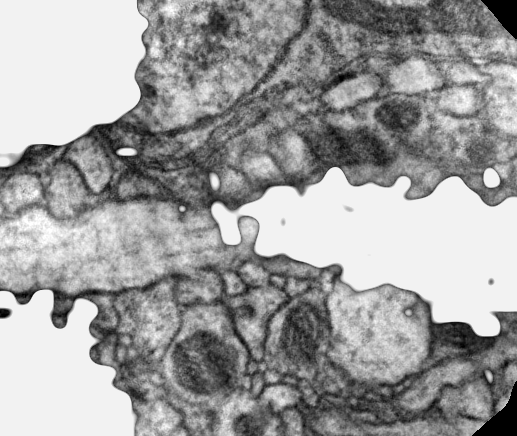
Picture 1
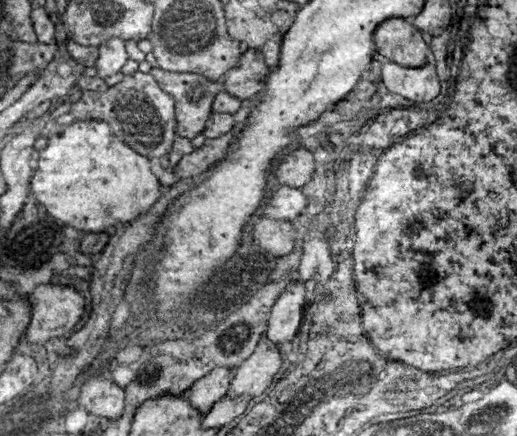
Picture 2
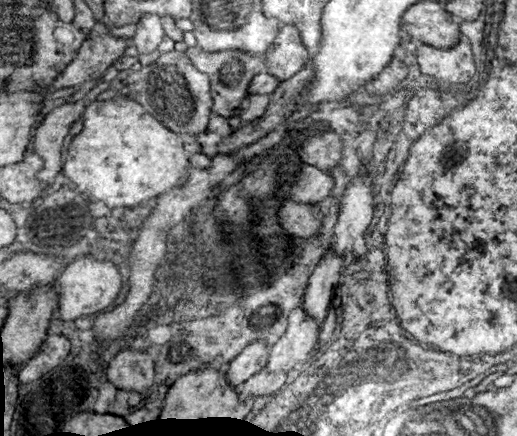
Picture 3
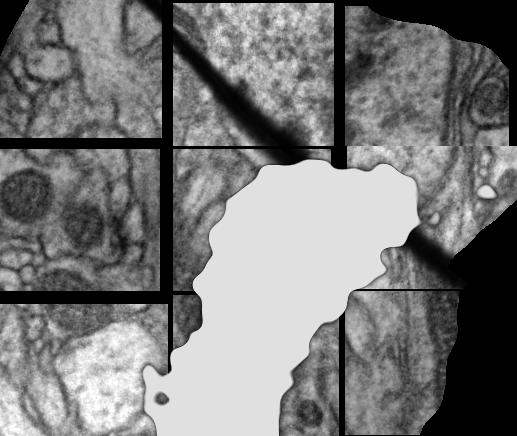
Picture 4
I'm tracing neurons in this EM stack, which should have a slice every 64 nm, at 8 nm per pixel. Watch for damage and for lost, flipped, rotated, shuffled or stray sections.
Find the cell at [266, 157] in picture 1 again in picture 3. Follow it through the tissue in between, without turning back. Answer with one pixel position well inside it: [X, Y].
[311, 186]

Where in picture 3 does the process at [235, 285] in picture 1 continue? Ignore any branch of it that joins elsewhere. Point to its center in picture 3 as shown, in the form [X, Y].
[263, 84]

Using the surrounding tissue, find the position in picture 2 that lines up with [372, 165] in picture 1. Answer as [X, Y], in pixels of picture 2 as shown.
[216, 287]

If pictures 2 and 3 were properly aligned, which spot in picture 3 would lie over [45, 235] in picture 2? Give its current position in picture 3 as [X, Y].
[79, 215]

